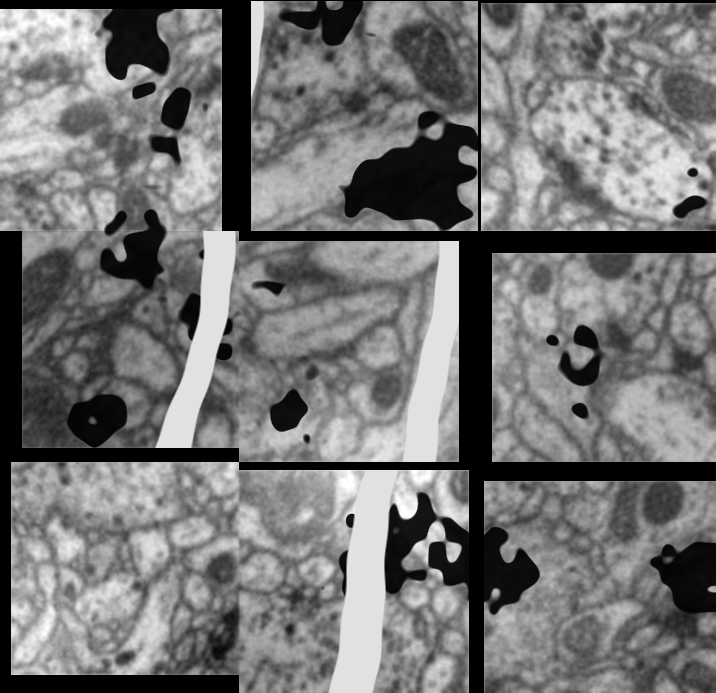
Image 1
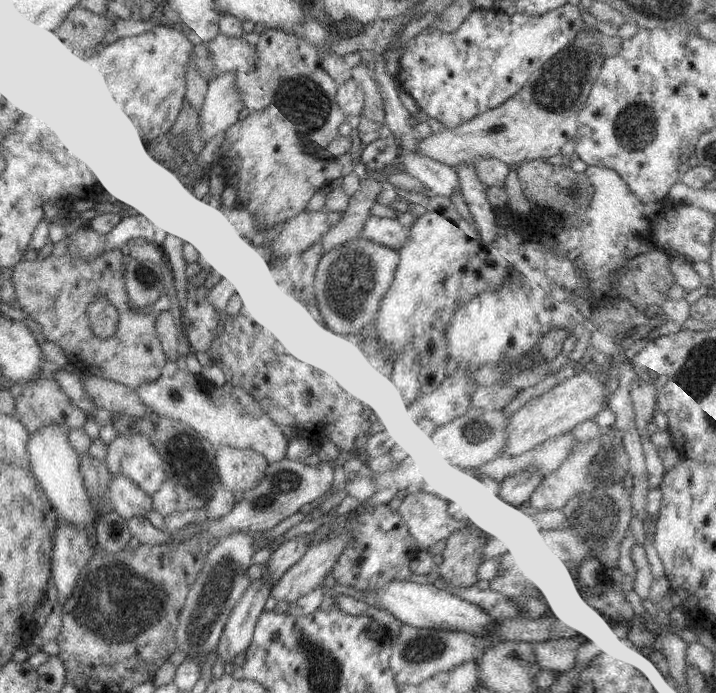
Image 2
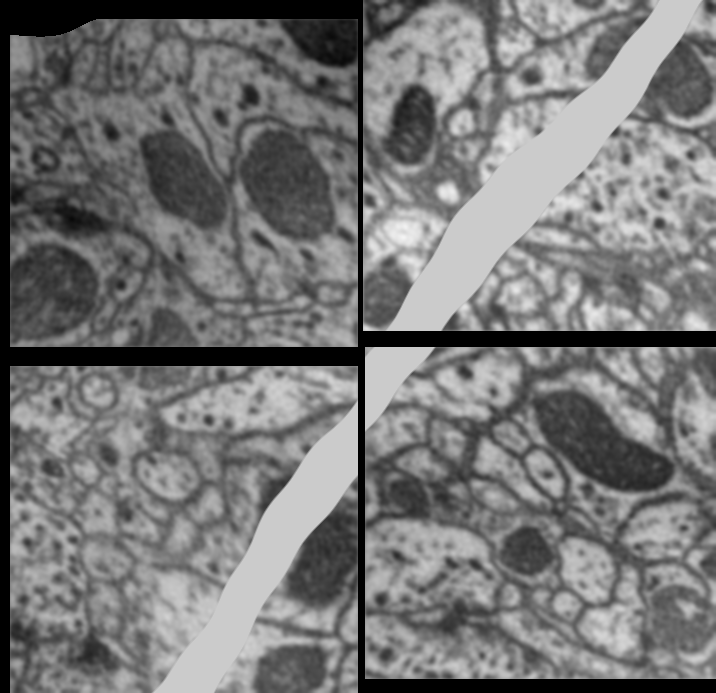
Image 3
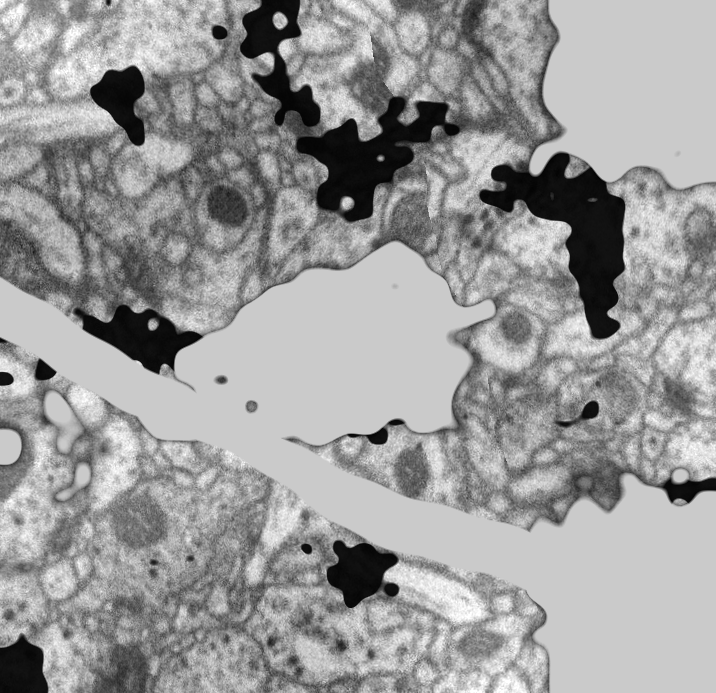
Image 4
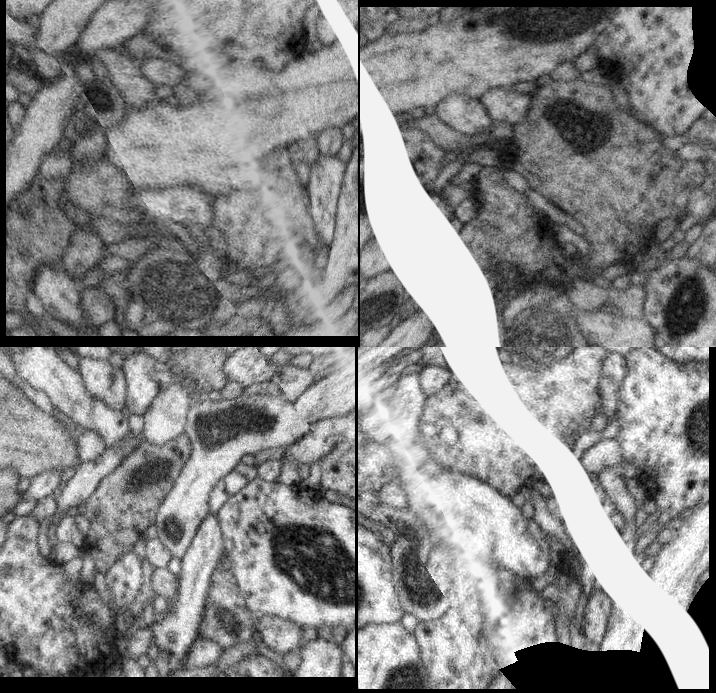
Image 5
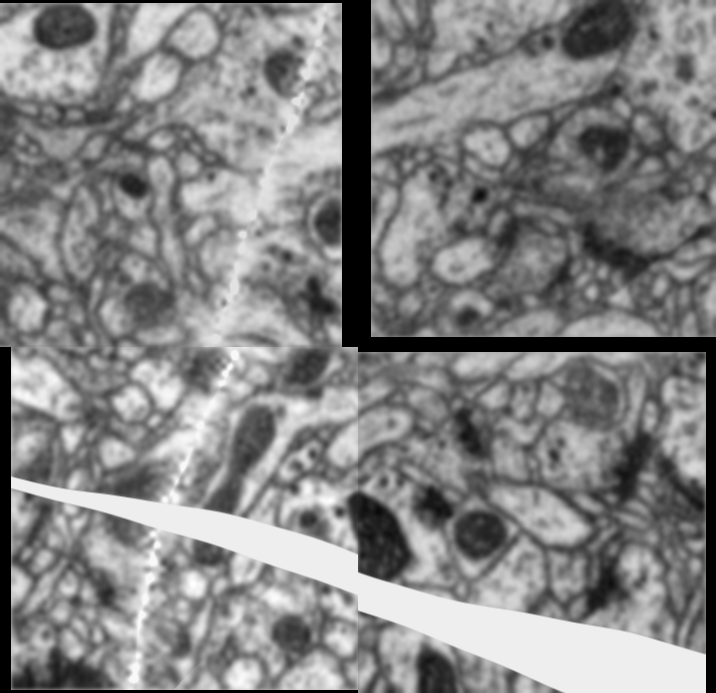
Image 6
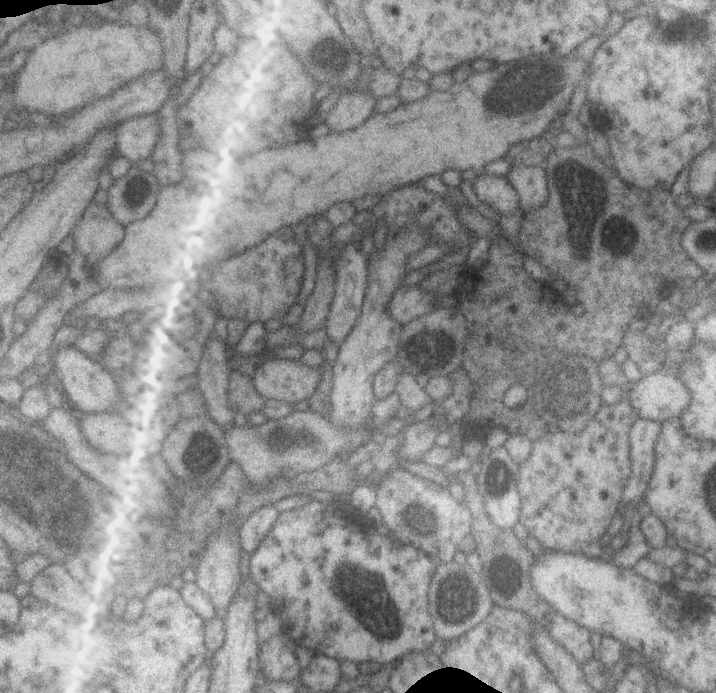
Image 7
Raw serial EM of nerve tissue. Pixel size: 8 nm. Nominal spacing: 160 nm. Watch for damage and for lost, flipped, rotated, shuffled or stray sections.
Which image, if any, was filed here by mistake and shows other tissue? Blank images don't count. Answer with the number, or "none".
3

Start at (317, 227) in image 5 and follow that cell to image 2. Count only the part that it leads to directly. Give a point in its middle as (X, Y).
(352, 275)

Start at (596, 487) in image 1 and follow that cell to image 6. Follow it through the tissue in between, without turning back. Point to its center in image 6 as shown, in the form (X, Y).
(528, 133)

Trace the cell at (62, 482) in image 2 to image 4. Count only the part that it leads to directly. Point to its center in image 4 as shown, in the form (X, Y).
(86, 406)

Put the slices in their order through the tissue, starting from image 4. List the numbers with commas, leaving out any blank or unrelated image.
4, 2, 6, 5, 7, 1

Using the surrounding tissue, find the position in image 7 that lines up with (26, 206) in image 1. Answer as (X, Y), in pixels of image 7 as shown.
(453, 204)

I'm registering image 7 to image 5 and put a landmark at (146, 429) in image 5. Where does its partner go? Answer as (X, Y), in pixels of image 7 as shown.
(174, 457)

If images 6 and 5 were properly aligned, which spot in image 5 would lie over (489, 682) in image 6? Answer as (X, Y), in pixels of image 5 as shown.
(460, 675)

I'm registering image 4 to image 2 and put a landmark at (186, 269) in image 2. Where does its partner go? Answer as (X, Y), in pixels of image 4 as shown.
(271, 191)

